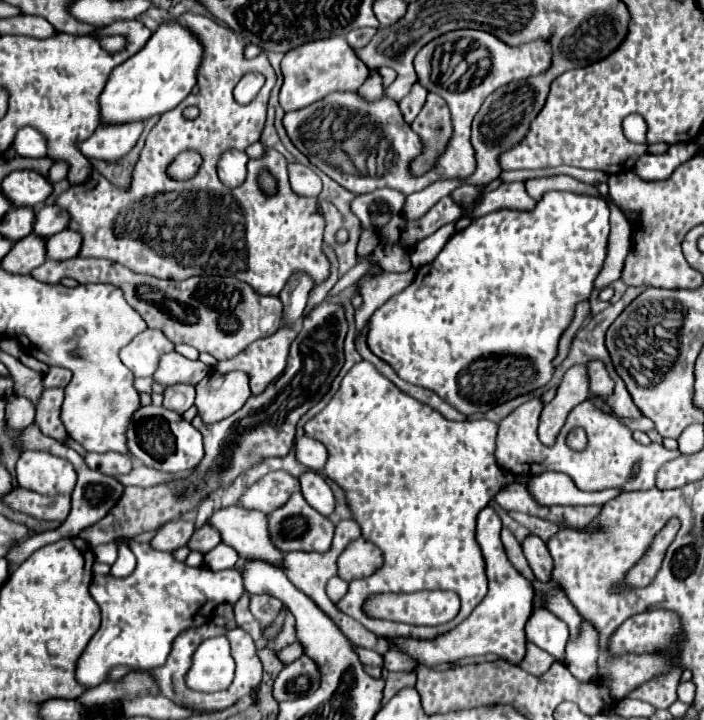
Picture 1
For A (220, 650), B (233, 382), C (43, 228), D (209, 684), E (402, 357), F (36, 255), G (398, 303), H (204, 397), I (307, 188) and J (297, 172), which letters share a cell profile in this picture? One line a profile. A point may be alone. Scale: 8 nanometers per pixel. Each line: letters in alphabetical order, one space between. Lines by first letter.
A D
B H
C
E G
F
I J

